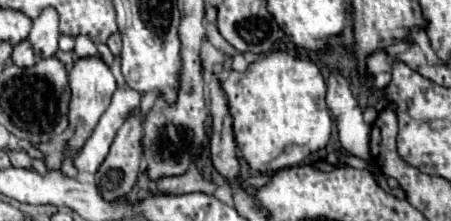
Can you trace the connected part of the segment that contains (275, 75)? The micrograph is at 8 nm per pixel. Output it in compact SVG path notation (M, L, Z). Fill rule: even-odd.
M270 52L248 64L244 72L232 70L222 82L228 96L228 110L236 146L250 168L276 172L298 166L302 160L322 150L332 134L332 116L326 106L326 82L318 66L288 52Z

